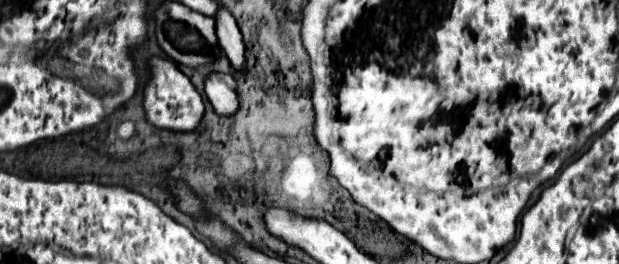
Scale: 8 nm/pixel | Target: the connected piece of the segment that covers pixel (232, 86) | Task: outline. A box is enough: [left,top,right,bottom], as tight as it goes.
[204,74,238,116]

